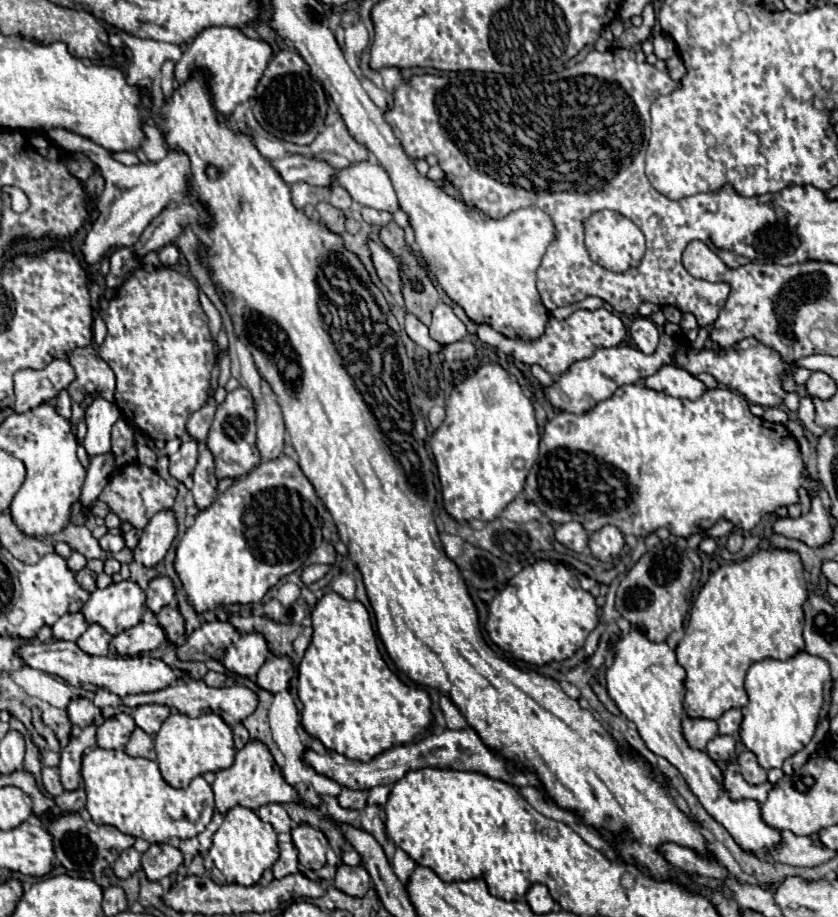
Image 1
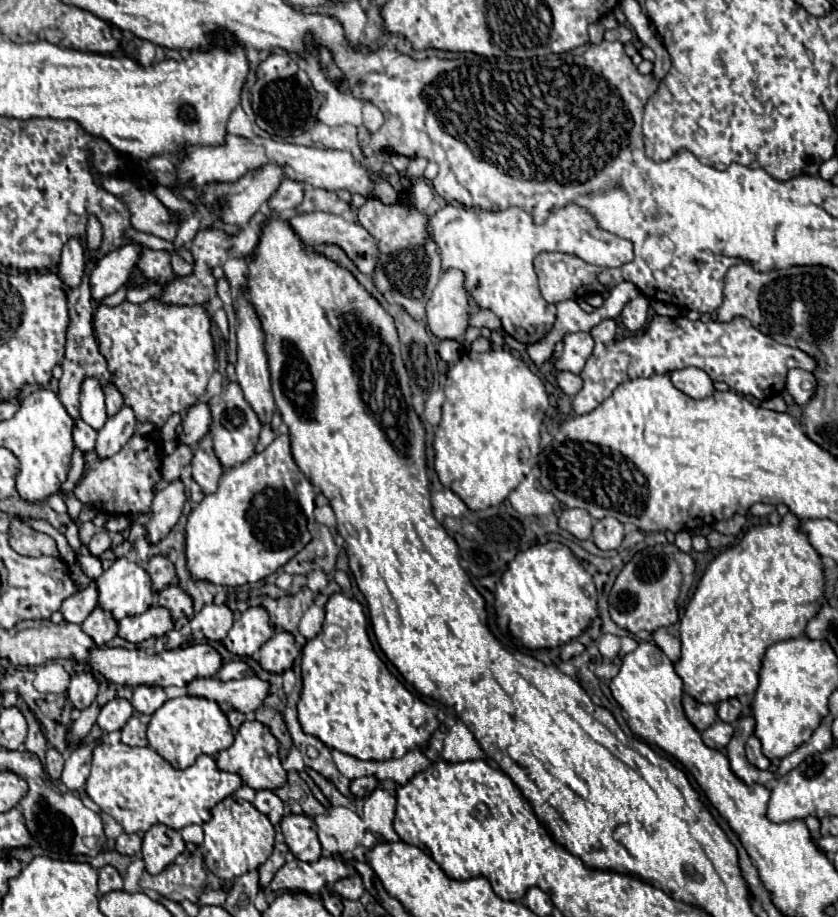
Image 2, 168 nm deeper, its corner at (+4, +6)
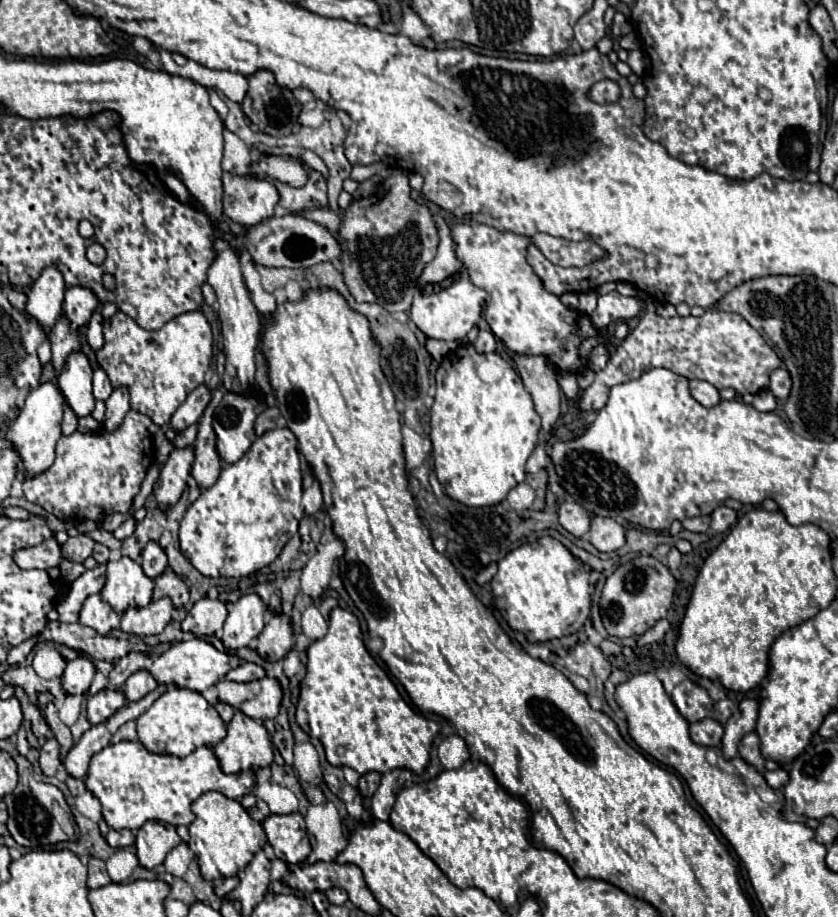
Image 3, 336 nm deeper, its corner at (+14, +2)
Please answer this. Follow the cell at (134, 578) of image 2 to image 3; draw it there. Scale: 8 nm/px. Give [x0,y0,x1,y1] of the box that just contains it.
[102,556,154,612]

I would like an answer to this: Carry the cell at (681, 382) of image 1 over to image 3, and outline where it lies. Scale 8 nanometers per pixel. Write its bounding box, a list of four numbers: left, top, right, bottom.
[690,380,722,408]

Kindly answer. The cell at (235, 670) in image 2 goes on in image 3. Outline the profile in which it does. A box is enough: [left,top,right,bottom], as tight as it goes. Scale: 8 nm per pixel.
[226,662,266,682]

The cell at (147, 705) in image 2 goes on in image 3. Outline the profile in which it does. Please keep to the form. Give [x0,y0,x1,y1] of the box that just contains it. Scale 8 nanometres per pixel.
[124,670,158,702]

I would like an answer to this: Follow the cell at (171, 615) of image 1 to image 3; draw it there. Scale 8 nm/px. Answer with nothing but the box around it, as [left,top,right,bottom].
[154,570,188,608]

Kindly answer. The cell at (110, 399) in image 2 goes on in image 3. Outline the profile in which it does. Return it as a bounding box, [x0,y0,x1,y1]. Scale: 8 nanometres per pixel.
[94,368,112,400]

